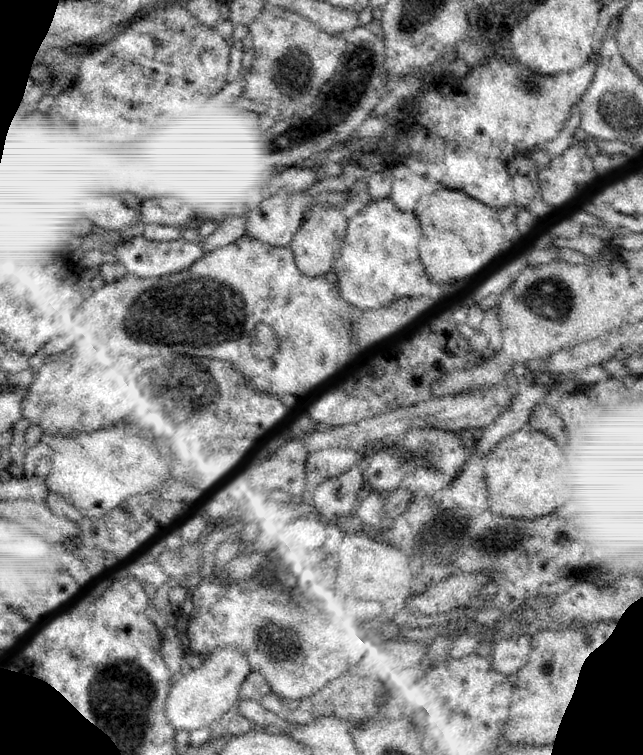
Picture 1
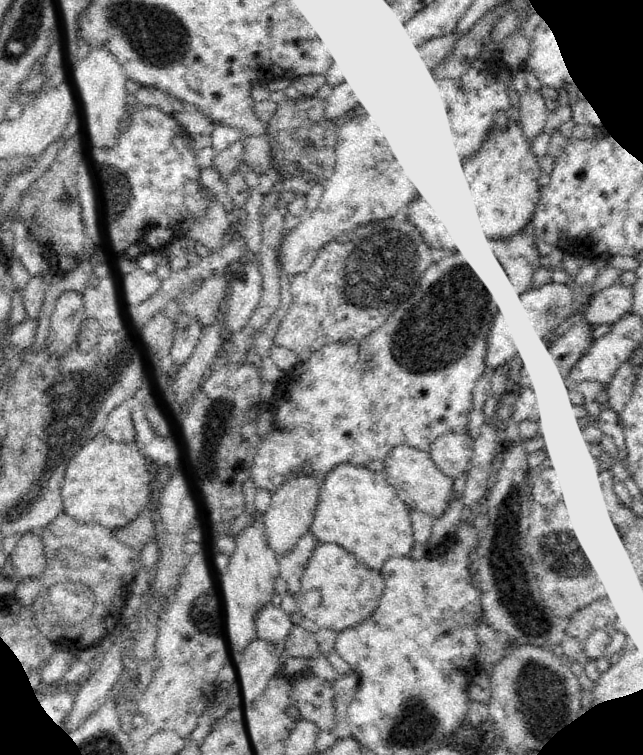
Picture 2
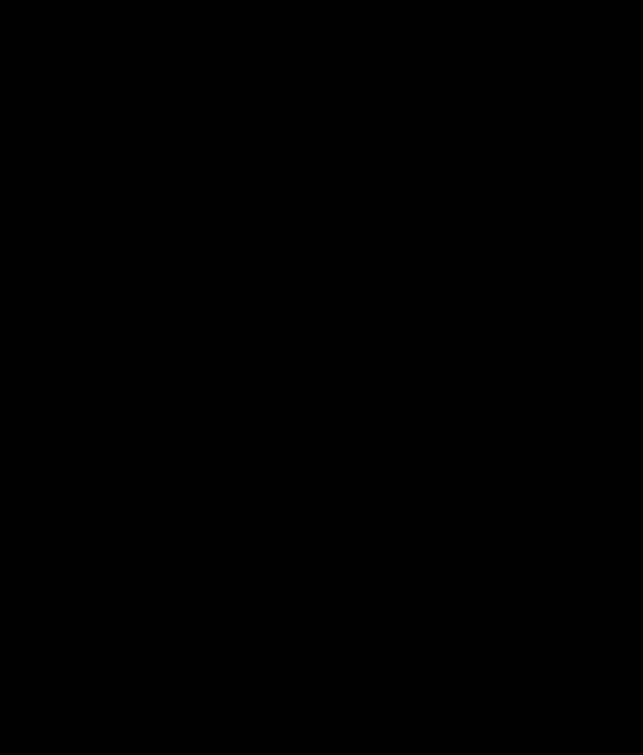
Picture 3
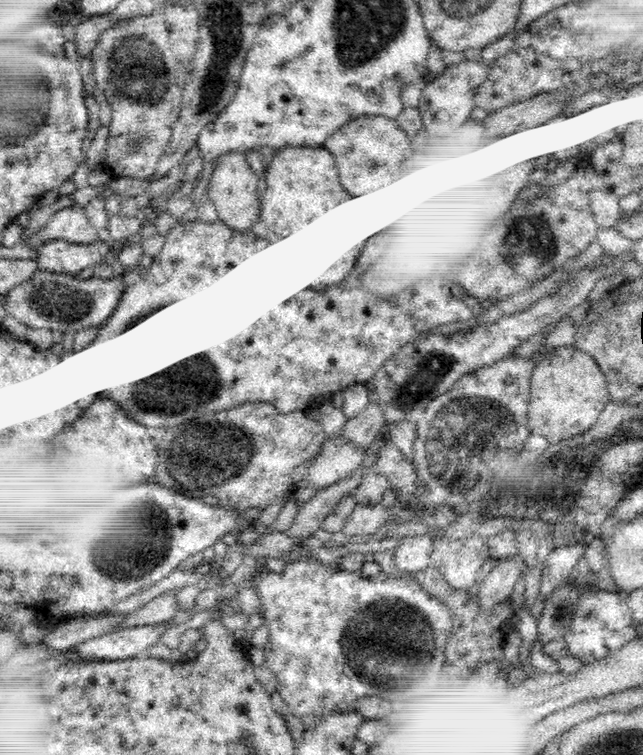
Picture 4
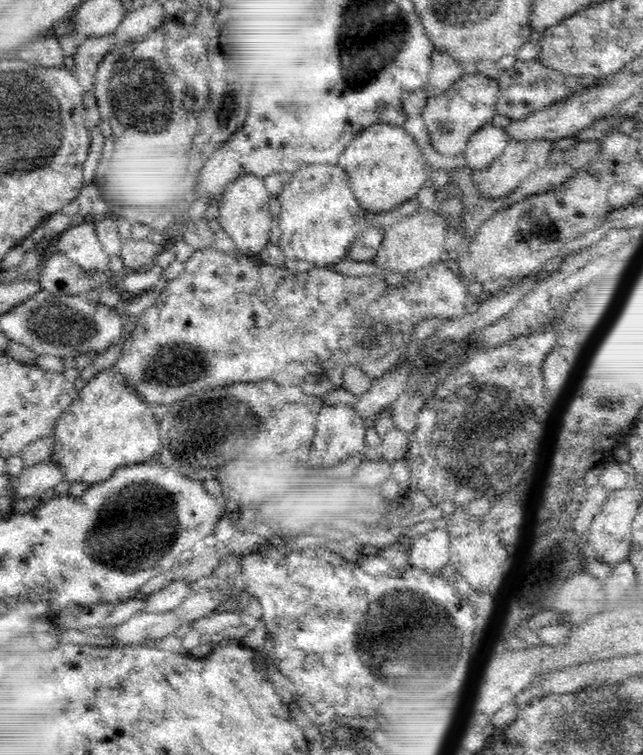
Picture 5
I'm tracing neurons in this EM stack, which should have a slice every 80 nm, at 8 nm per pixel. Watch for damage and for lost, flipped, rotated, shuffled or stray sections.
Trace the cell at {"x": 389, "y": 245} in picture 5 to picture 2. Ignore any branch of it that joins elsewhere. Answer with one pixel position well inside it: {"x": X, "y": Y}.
{"x": 293, "y": 504}

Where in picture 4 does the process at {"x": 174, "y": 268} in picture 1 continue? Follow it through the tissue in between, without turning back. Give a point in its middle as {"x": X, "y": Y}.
{"x": 51, "y": 301}

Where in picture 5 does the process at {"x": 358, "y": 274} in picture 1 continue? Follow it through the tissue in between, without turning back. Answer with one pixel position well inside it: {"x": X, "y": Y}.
{"x": 320, "y": 215}

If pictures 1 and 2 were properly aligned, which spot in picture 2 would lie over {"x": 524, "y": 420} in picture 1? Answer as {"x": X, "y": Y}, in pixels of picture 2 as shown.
{"x": 143, "y": 512}

